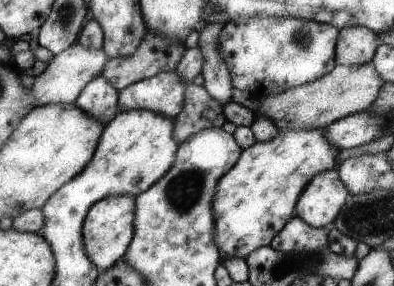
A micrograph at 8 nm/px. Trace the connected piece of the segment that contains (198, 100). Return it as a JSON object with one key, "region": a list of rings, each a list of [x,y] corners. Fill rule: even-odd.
{"region":[[[193,82],[185,88],[185,104],[180,113],[174,118],[174,138],[179,143],[187,141],[193,134],[204,129],[220,129],[227,121],[224,116],[223,106],[210,96],[203,85],[195,85]]]}

